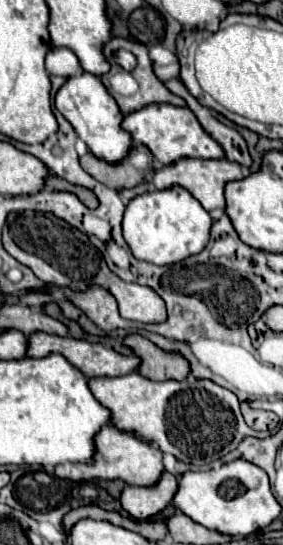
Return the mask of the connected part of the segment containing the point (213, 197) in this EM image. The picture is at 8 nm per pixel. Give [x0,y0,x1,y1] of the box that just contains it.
[151,158,243,210]

